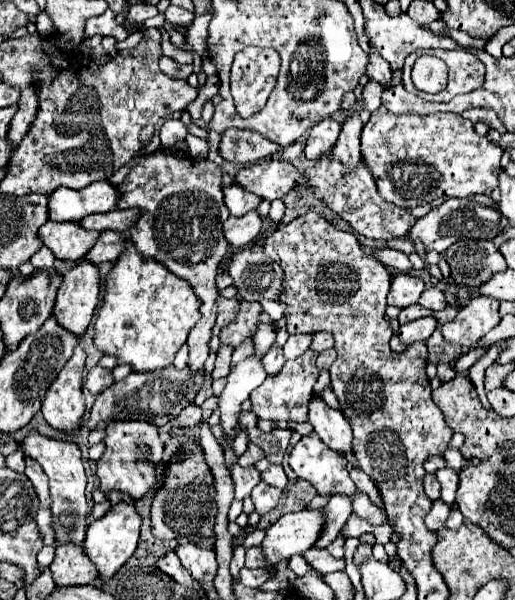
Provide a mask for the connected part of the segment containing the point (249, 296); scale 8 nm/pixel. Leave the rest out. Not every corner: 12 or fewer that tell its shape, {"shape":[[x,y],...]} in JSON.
{"shape":[[261,245],[237,251],[229,275],[247,301],[275,299],[283,271]]}

